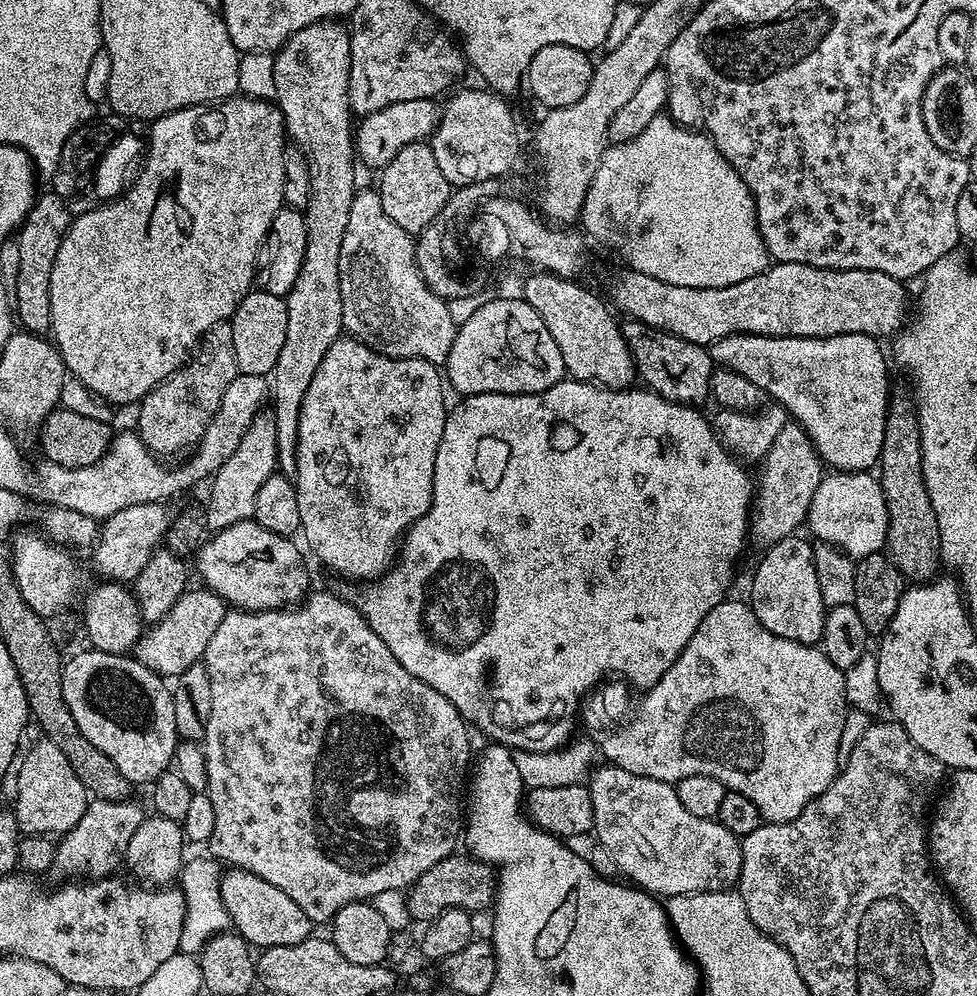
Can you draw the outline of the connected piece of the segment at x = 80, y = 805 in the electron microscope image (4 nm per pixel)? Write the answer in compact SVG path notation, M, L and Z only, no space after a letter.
M41 738L33 746L17 778L18 794L14 811L21 833L30 836L63 834L78 826L78 818L86 814L90 803L89 792L76 775L69 759L52 741Z

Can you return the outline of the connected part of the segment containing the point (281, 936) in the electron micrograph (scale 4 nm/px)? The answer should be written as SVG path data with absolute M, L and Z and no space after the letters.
M229 867L220 878L220 893L226 906L231 927L247 940L253 949L263 950L270 946L294 946L313 935L314 925L306 914L278 886L270 886L258 874L241 868Z

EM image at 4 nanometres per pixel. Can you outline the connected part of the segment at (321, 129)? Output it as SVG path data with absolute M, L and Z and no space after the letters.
M339 19L320 20L317 24L298 30L275 53L274 60L274 97L275 103L284 115L284 126L291 143L300 149L310 174L310 194L308 204L302 209L306 222L306 254L302 258L302 270L294 278L294 286L288 291L286 310L286 342L278 362L270 373L270 415L278 434L278 454L276 462L283 475L292 478L296 474L296 447L298 446L298 418L302 414L302 398L318 371L322 357L336 340L341 339L342 290L338 258L342 254L342 237L346 235L346 222L350 219L350 206L354 202L356 168L358 157L354 143L354 113L350 102L348 83L350 78L350 38L352 33L347 23Z

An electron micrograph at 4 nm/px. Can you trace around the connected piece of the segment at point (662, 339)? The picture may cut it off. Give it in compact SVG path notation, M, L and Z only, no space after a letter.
M625 319L620 324L620 329L636 364L639 379L644 379L643 383L651 391L659 392L662 398L675 404L689 406L703 405L703 400L709 399L714 363L705 345L686 342L686 338L678 338L674 334L663 332L654 326L646 326L637 320Z

